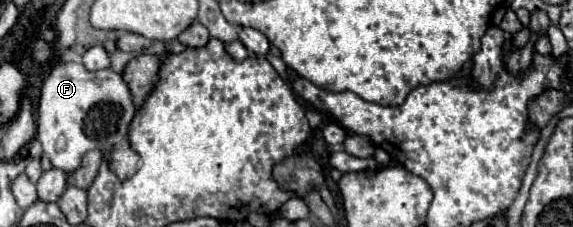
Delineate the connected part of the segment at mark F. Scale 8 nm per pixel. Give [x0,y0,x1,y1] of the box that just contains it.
[36,61,142,179]

